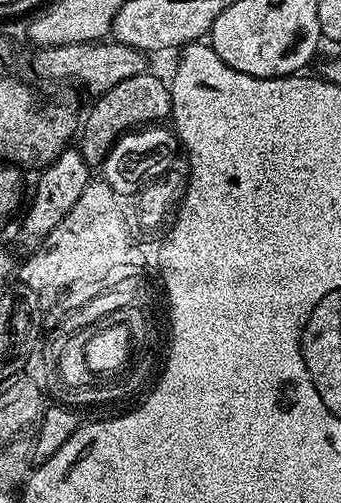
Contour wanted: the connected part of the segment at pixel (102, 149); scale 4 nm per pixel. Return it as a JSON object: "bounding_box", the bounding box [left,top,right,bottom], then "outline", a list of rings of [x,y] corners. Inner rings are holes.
{"bounding_box":[78,71,172,167],"outline":[[[151,71],[130,75],[130,79],[122,79],[122,83],[110,87],[110,91],[99,94],[93,101],[96,102],[93,103],[88,118],[85,121],[83,118],[82,128],[78,133],[78,148],[89,167],[102,166],[116,141],[129,131],[163,122],[172,112],[169,82],[155,77]]]}

